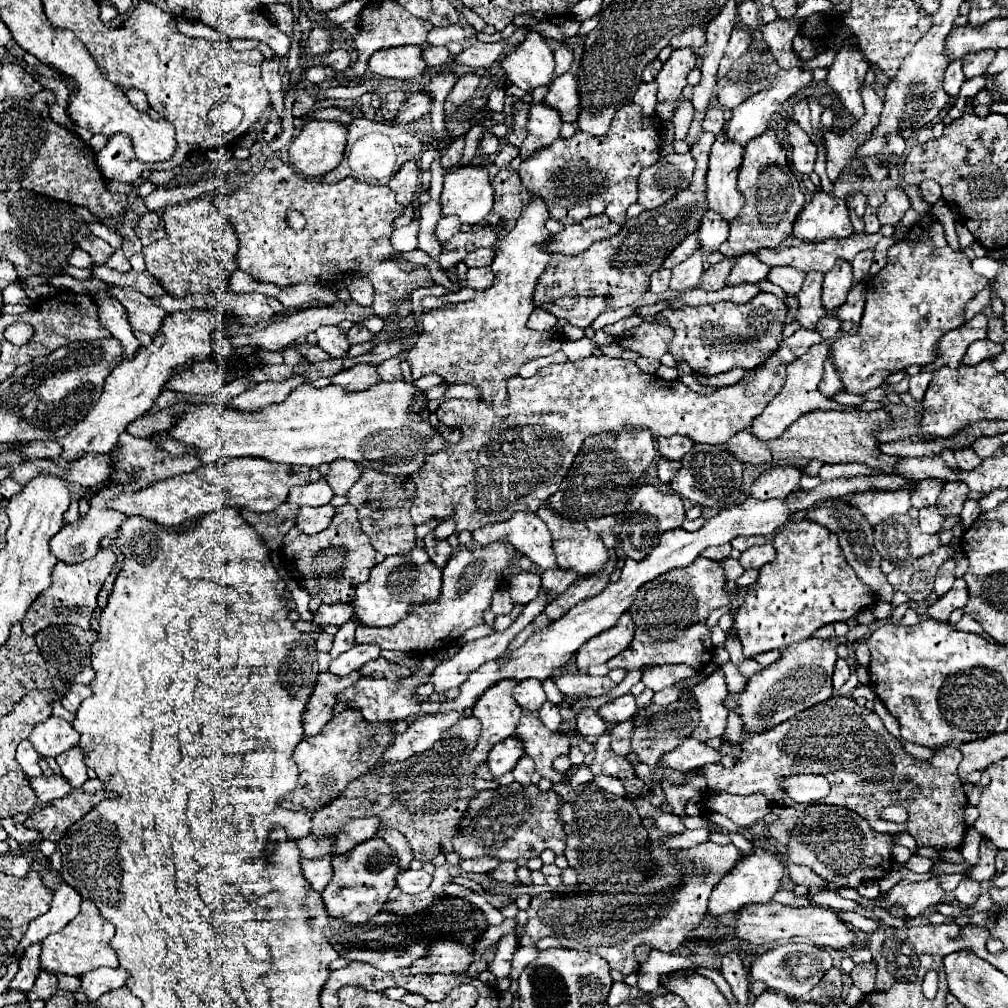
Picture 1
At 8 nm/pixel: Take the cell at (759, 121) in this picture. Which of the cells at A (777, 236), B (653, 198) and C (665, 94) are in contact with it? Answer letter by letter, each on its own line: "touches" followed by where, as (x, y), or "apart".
A: touches (755, 137)
B: apart
C: apart

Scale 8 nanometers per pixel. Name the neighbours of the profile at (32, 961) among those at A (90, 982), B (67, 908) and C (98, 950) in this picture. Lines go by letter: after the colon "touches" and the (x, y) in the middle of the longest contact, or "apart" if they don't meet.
A: apart
B: touches (30, 945)
C: touches (39, 956)

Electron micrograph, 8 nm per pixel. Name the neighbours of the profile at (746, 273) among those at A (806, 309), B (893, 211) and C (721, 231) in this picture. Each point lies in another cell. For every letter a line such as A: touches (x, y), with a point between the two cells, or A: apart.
A: apart
B: apart
C: apart

